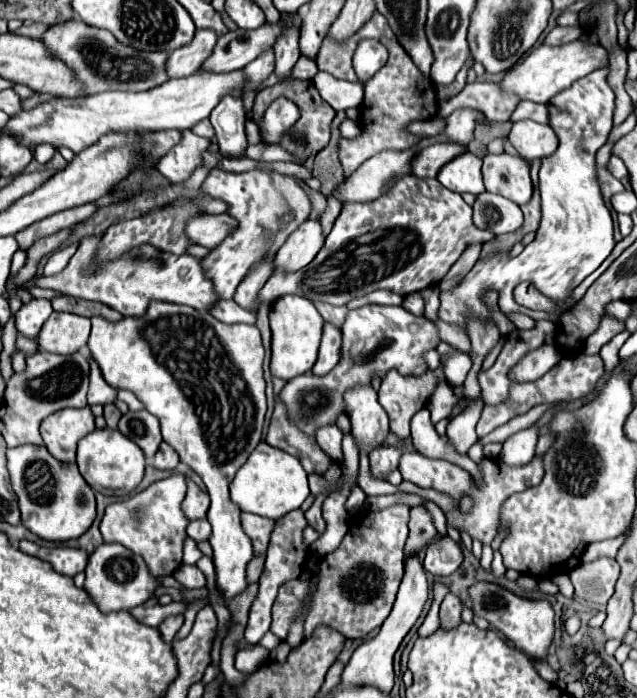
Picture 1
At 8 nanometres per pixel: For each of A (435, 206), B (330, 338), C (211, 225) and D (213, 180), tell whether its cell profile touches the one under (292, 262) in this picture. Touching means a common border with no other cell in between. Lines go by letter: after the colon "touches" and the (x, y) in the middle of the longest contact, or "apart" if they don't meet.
A: touches (304, 266)
B: apart
C: apart
D: touches (288, 237)

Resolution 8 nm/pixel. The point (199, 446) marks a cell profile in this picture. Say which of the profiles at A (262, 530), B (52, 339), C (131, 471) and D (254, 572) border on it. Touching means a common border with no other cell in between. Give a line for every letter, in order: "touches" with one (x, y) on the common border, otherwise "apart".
A: touches (246, 534)
B: touches (89, 332)
C: apart
D: touches (246, 570)

